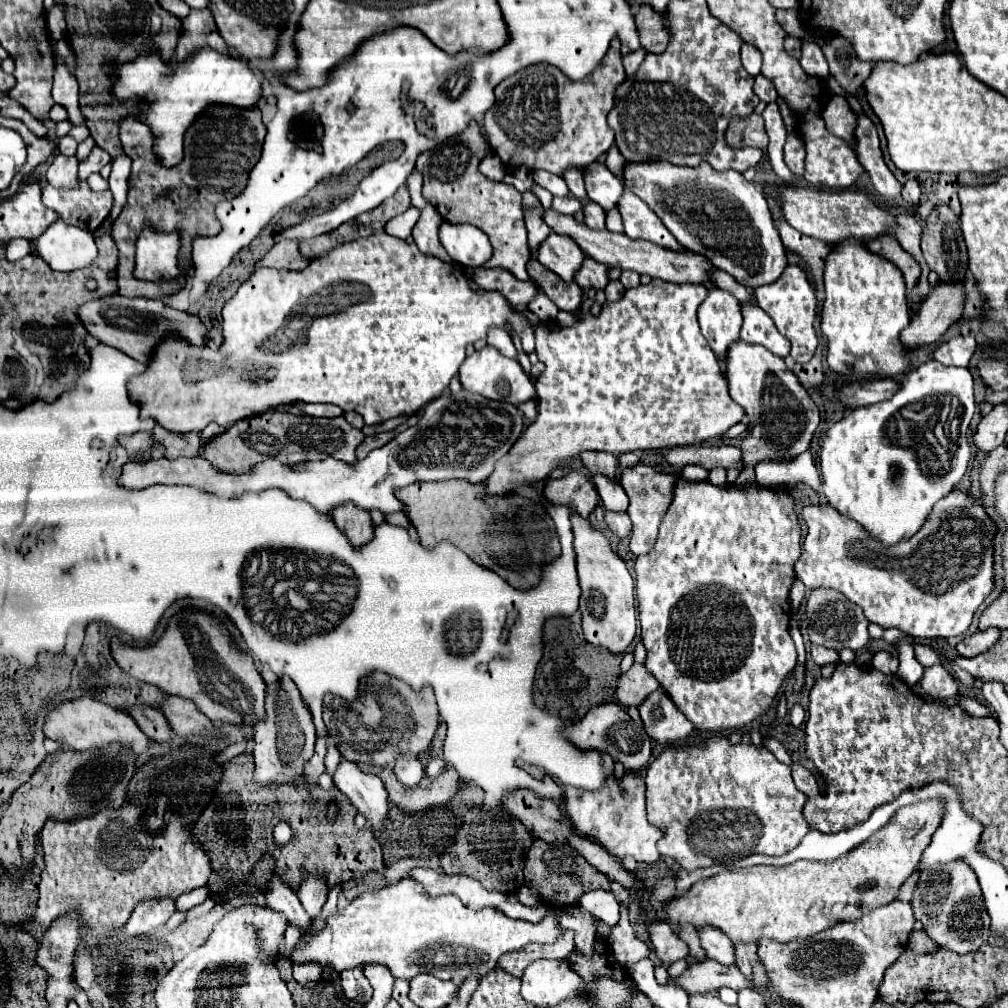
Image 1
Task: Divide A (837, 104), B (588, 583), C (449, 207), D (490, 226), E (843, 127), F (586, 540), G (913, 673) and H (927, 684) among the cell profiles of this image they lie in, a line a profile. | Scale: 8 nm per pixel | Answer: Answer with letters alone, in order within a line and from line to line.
A E
B F
C D
G
H

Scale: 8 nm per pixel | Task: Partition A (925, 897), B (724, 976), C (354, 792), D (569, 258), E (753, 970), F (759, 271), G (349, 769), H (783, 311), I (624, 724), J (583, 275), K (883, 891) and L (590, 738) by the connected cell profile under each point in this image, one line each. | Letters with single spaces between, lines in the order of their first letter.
A
B
C G
D
E
F
H
I L
J
K

